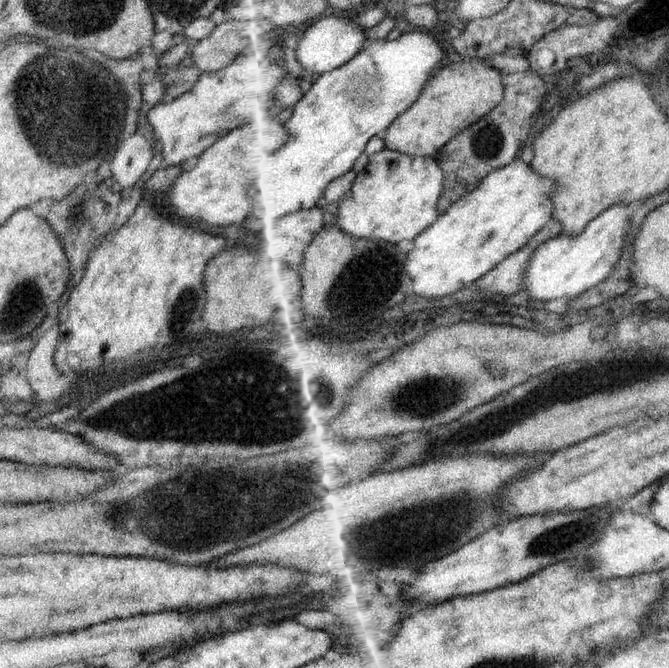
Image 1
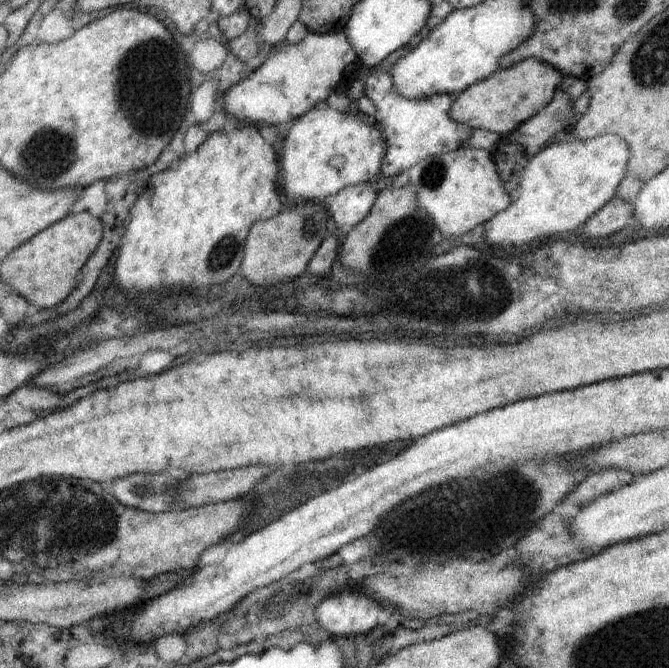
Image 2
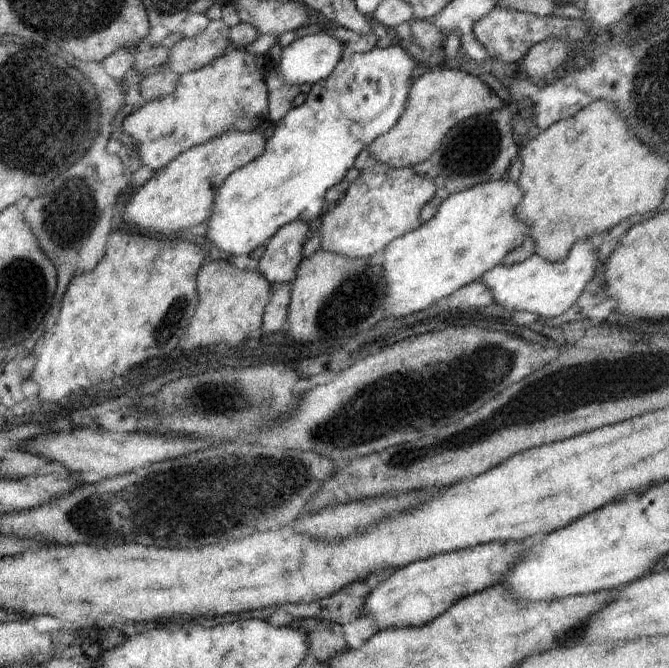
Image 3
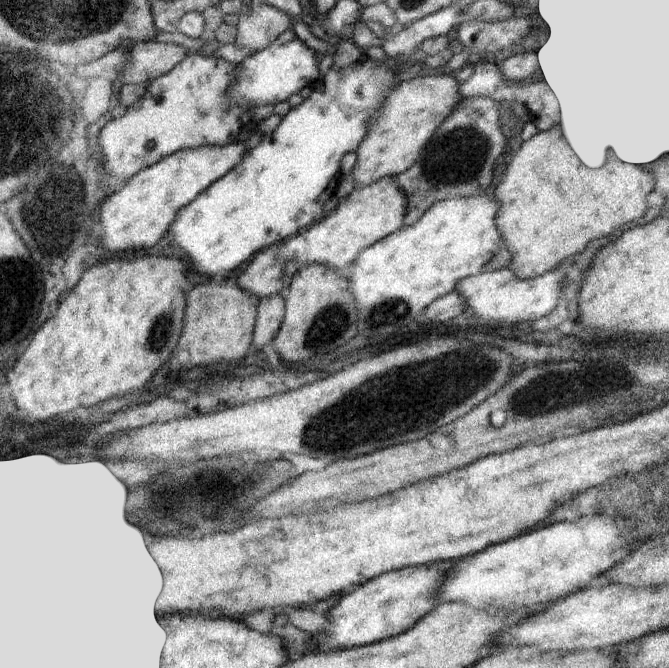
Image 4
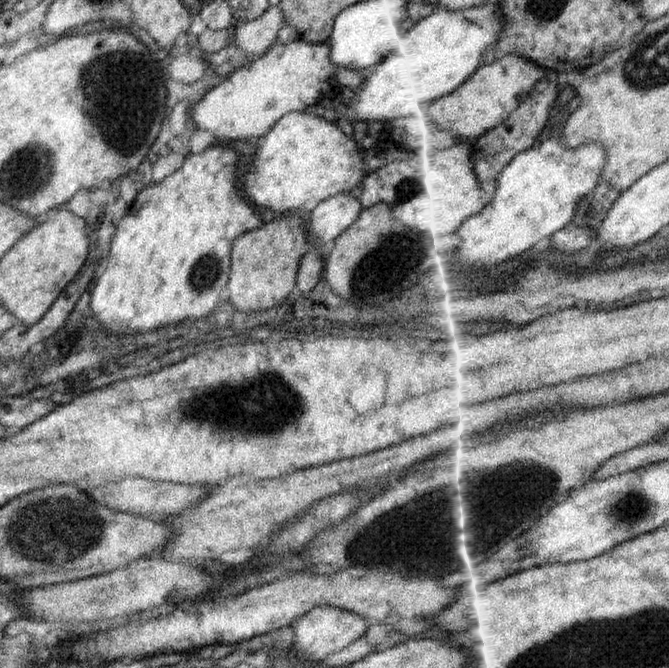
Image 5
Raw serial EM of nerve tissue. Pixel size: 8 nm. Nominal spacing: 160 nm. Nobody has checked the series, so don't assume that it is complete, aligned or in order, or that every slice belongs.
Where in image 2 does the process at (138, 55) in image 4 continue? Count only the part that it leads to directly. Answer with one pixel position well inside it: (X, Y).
(286, 12)

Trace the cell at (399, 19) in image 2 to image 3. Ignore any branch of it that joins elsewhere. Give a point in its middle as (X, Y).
(310, 59)

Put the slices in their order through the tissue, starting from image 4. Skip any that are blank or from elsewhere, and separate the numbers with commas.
4, 3, 1, 5, 2

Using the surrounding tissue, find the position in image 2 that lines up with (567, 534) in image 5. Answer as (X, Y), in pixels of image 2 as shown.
(568, 539)

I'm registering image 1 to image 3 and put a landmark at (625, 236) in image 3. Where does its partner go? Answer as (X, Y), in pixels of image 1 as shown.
(624, 232)

